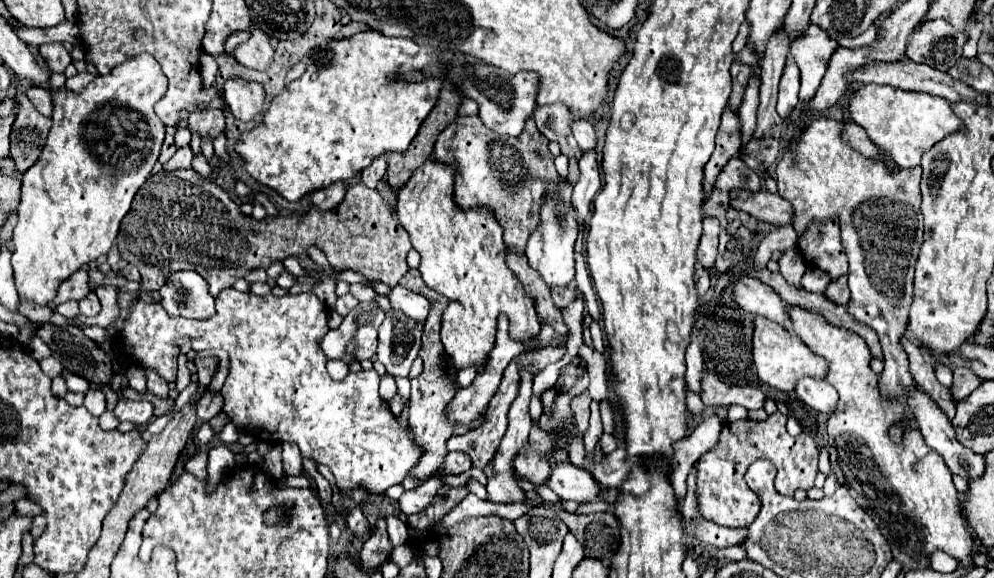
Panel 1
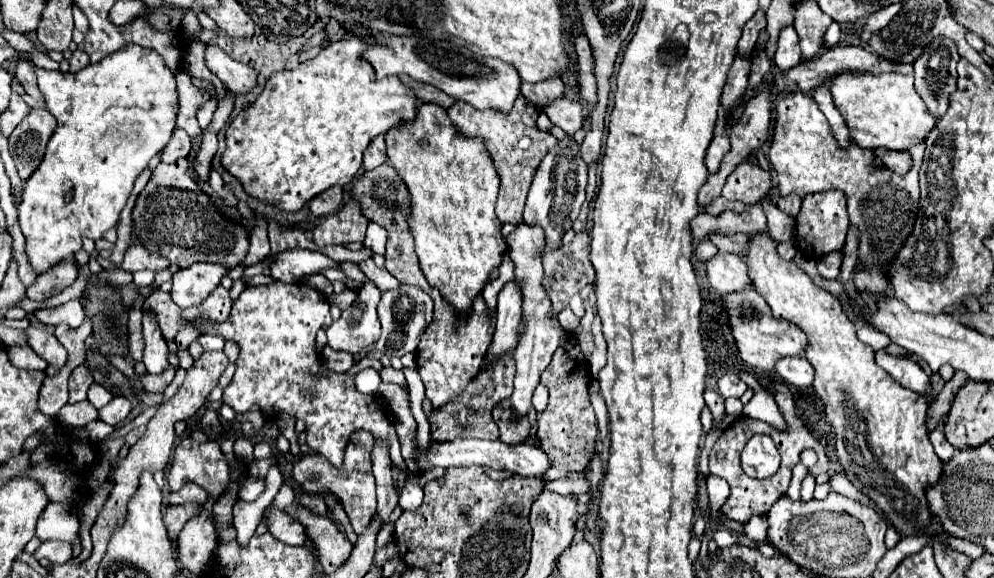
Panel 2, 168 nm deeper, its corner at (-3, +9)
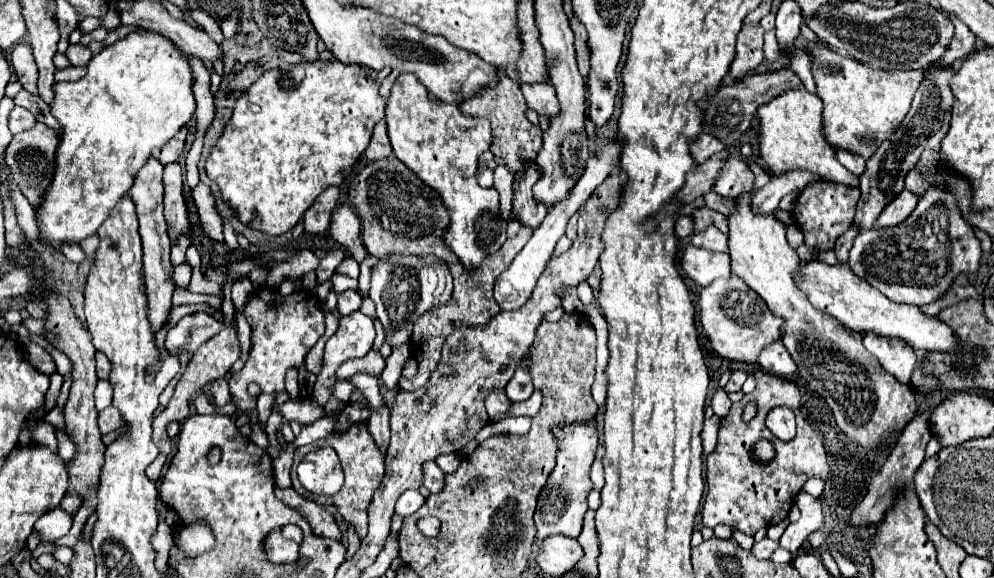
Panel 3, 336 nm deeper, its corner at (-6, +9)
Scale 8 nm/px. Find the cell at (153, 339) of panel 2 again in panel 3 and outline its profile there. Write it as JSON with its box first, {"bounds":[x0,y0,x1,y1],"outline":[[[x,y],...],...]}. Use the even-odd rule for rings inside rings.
{"bounds":[130,157,174,331],"outline":[[[150,157],[146,165],[136,173],[134,185],[130,189],[132,201],[136,203],[136,213],[140,221],[140,237],[142,237],[142,249],[144,249],[144,283],[146,283],[146,295],[148,295],[148,319],[154,331],[160,331],[164,325],[168,311],[172,307],[172,293],[174,293],[174,281],[172,281],[172,263],[170,263],[170,239],[168,239],[168,227],[164,221],[164,185],[162,185],[162,171],[164,165]]]}

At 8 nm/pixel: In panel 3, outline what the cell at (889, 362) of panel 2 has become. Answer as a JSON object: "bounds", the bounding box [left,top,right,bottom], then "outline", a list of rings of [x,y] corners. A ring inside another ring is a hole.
{"bounds":[863,333,916,383],"outline":[[[866,333],[863,345],[878,357],[880,365],[892,373],[898,381],[910,383],[910,375],[916,367],[916,353],[912,347],[904,345],[904,341],[892,341],[888,337],[876,337],[874,333]]]}

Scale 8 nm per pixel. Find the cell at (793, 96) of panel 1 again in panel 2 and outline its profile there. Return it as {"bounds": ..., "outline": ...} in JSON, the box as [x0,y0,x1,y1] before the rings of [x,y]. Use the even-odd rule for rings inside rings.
{"bounds":[775,27,801,71],"outline":[[[785,27],[779,35],[775,65],[779,71],[785,71],[785,69],[793,69],[793,65],[799,65],[799,63],[801,63],[799,37],[793,27]]]}

